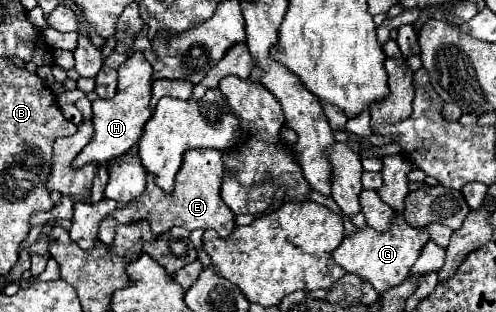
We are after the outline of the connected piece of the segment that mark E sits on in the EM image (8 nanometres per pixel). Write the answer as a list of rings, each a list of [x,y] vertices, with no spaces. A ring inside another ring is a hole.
[[[197,148],[193,152],[185,152],[181,172],[175,178],[175,192],[165,194],[153,182],[153,174],[147,174],[147,190],[133,204],[127,204],[125,208],[111,212],[101,222],[99,240],[109,246],[113,242],[117,226],[133,224],[133,222],[139,222],[139,220],[149,220],[151,230],[155,234],[163,234],[163,232],[171,230],[173,226],[181,226],[189,232],[213,228],[221,238],[227,238],[229,232],[233,232],[233,228],[235,228],[235,216],[231,214],[231,210],[225,206],[225,202],[221,198],[223,172],[225,172],[225,168],[223,168],[223,162],[221,162],[221,152],[203,150],[203,148]]]

